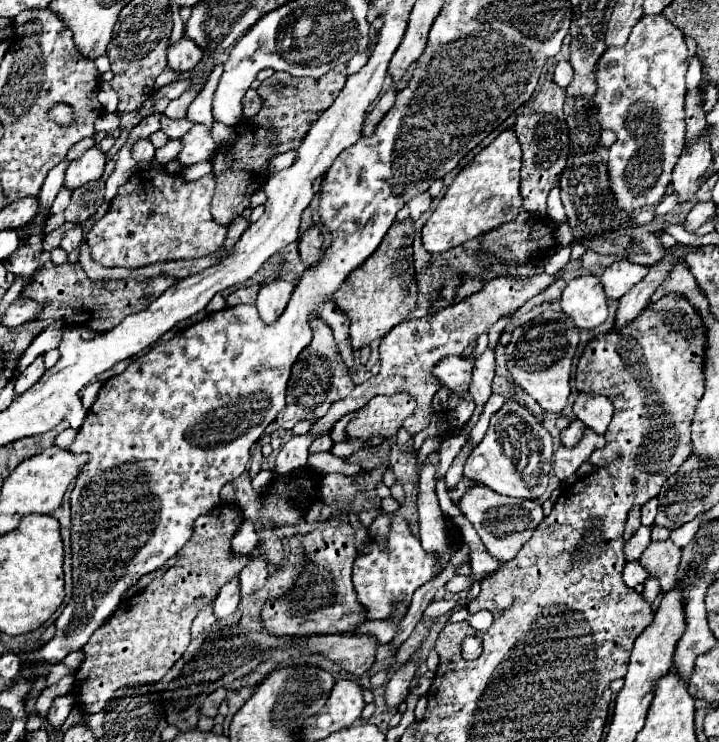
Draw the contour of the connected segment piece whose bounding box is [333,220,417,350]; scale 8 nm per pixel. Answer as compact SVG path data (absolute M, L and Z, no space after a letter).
M413 220L395 222L387 232L387 238L379 244L379 250L343 282L343 286L333 294L335 304L351 320L351 344L359 350L363 344L371 344L377 338L383 338L391 328L403 322L409 316L409 310L417 302L417 282L413 268Z

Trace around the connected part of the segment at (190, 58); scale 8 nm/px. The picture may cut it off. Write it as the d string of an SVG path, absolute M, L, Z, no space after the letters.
M181 38L177 44L169 46L169 52L167 52L169 68L173 68L177 72L191 72L201 58L203 58L203 50L199 50L187 38Z

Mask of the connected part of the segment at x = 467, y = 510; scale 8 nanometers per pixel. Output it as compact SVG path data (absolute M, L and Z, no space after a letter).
M475 484L473 488L469 488L467 494L461 498L459 508L479 532L489 554L505 562L515 558L519 548L523 548L523 544L533 536L533 512L543 512L541 506L533 500L501 496L497 492L491 492L491 488L483 484Z

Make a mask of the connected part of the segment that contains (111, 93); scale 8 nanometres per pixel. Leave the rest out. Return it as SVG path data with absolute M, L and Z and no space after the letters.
M103 82L103 84L101 84L99 102L105 106L107 112L117 112L117 94L115 94L115 90L109 86L109 82Z

